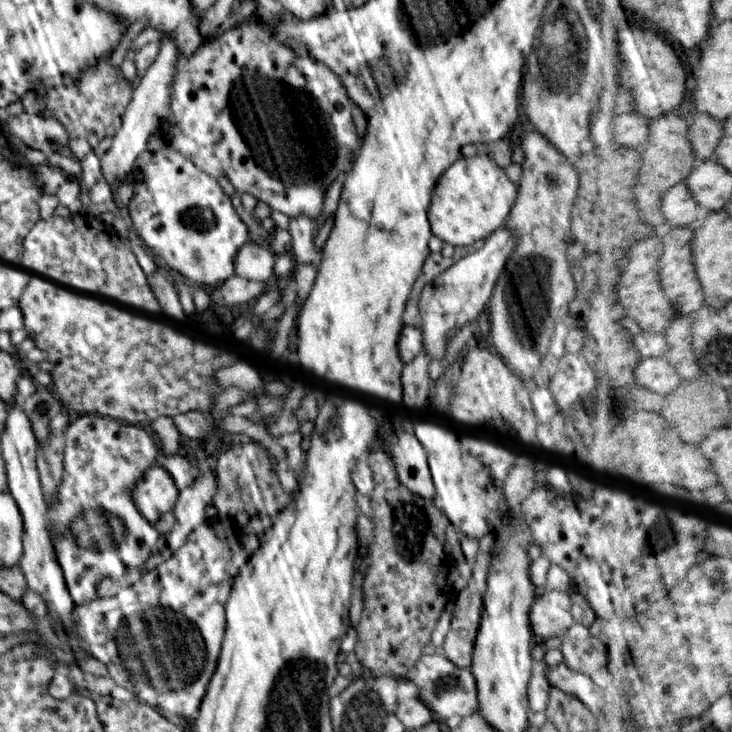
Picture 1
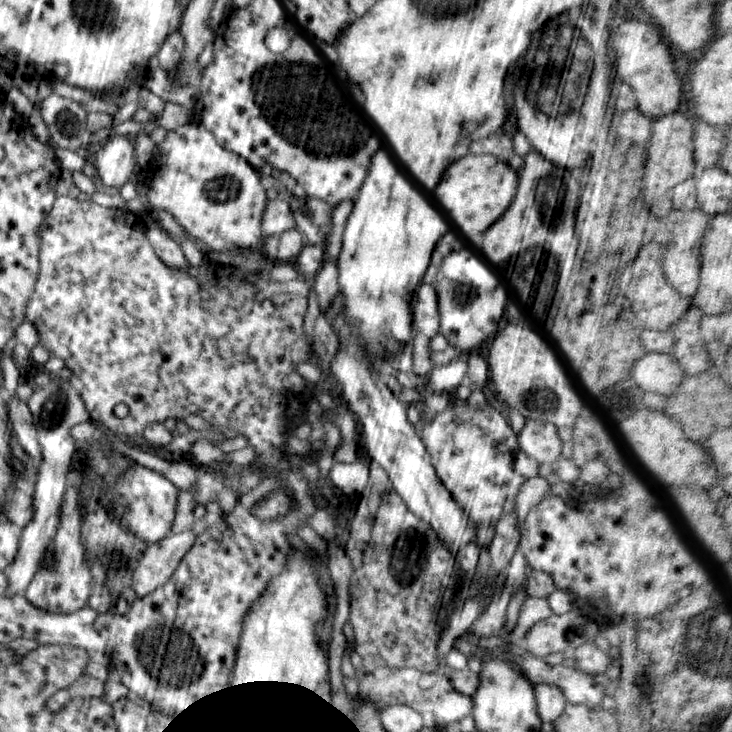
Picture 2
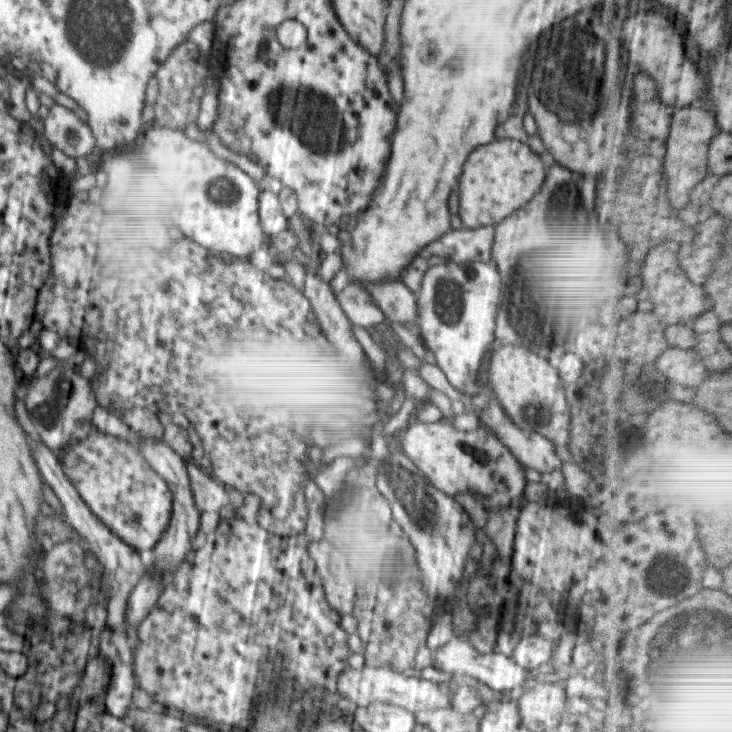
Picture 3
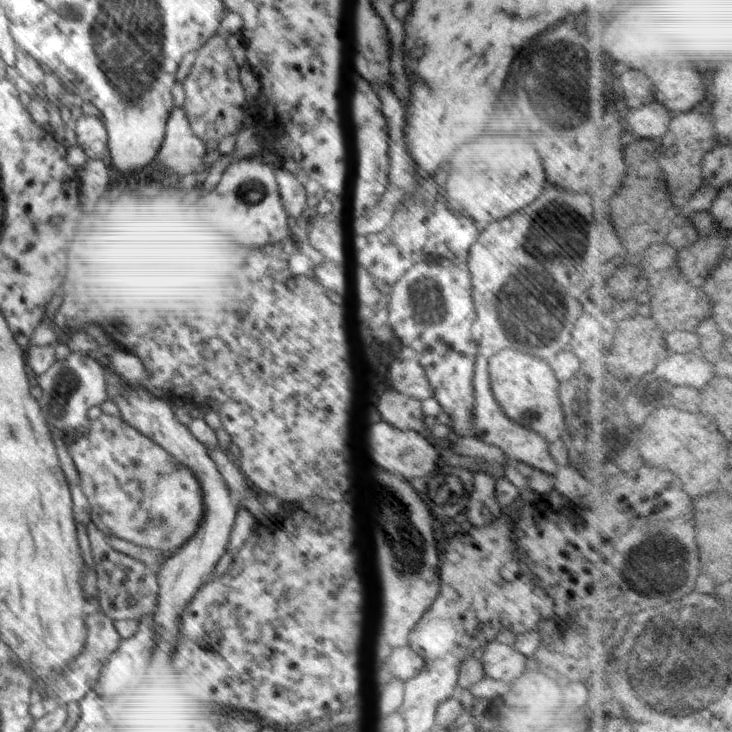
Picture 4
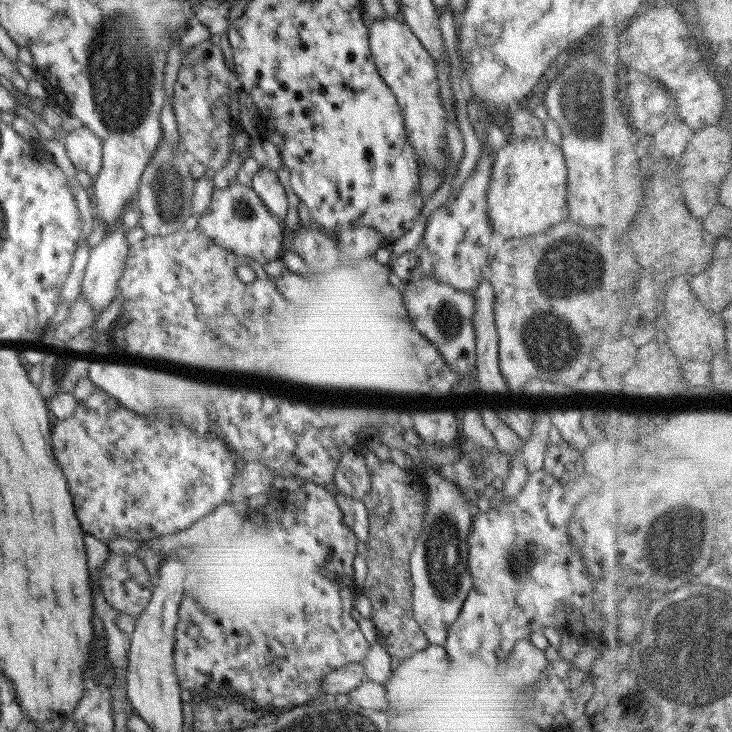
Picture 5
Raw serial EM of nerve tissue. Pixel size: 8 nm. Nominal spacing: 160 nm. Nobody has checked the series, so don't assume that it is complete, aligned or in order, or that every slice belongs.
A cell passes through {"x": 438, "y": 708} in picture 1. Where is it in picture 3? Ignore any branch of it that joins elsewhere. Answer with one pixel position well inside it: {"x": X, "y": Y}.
{"x": 367, "y": 685}

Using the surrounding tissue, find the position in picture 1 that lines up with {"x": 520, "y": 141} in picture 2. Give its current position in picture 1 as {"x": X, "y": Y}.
{"x": 529, "y": 142}

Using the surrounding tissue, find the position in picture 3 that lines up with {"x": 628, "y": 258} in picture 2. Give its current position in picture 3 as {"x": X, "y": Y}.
{"x": 637, "y": 251}

